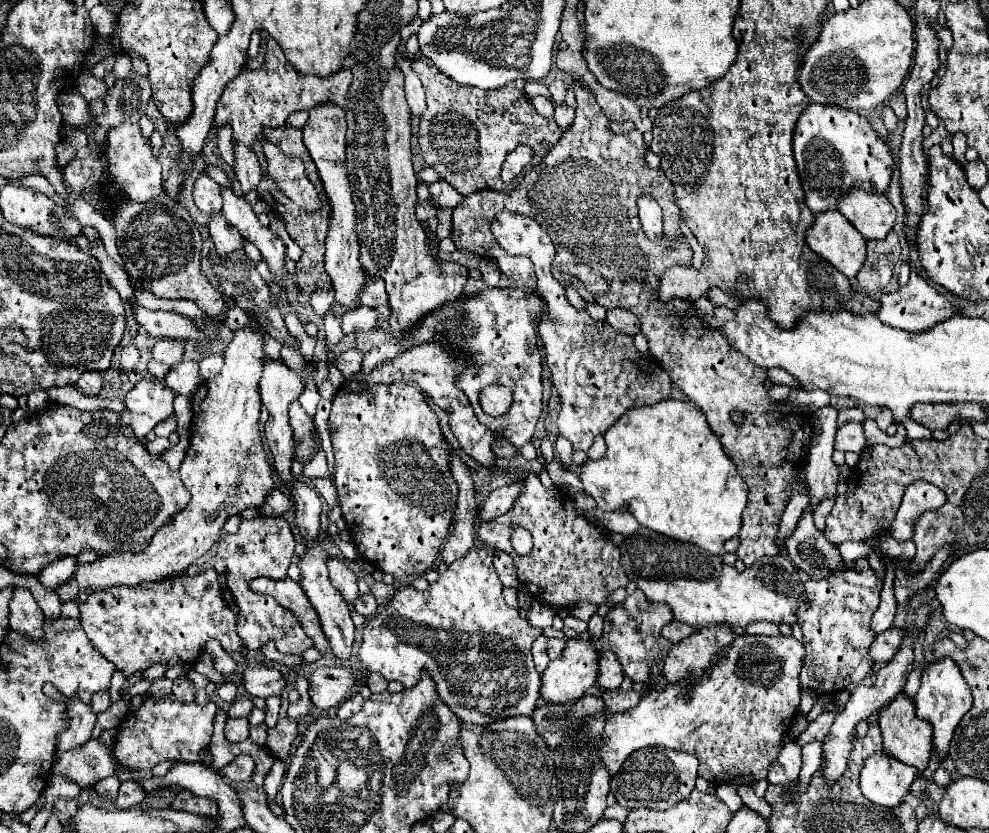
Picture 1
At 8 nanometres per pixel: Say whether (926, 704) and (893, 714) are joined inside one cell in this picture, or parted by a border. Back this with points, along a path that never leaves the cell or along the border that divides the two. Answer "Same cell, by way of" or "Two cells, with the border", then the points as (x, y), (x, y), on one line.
Two cells, with the border (914, 698), (914, 707), (916, 708), (917, 716), (919, 718), (922, 718), (923, 720), (928, 720), (933, 725), (934, 751)

